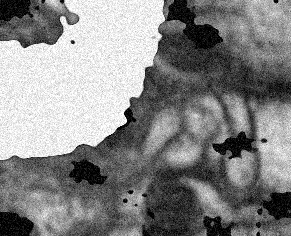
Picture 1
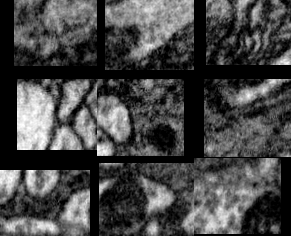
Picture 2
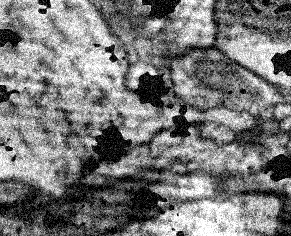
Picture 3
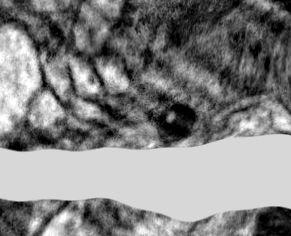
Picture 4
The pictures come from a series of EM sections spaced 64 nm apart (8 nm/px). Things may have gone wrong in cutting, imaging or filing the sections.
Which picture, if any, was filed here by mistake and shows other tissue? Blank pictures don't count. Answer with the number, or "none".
3

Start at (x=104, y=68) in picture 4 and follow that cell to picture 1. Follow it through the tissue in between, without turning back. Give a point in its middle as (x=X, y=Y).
(x=168, y=123)

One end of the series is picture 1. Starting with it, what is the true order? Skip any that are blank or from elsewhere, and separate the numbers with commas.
1, 2, 4

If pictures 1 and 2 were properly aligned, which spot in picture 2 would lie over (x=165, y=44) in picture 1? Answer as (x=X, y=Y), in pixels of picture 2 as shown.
(x=132, y=35)

